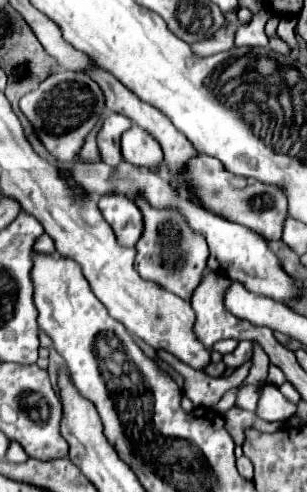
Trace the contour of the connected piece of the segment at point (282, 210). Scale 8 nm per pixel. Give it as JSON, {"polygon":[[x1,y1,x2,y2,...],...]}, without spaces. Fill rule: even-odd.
{"polygon":[[200,154,198,158,190,160,190,164,186,166,186,178,190,180,190,186,192,186,194,194,198,196,198,200,206,208,210,208,210,212,216,212,232,222,238,222,238,224,262,234,268,240,282,238,282,224,288,216,286,192,282,192,282,188,262,184,254,178,246,178,244,188,240,188,240,178,230,174,228,170,224,170,220,160,206,156,206,154]]}

